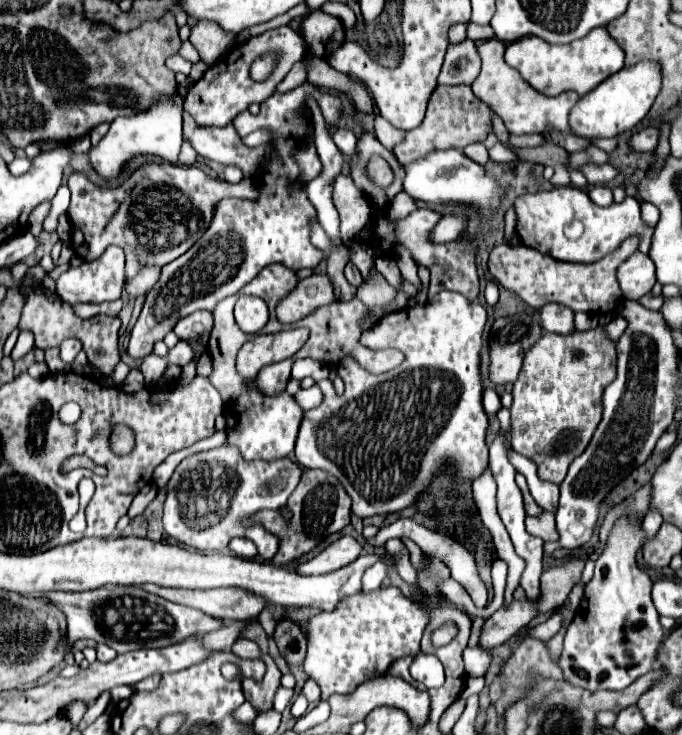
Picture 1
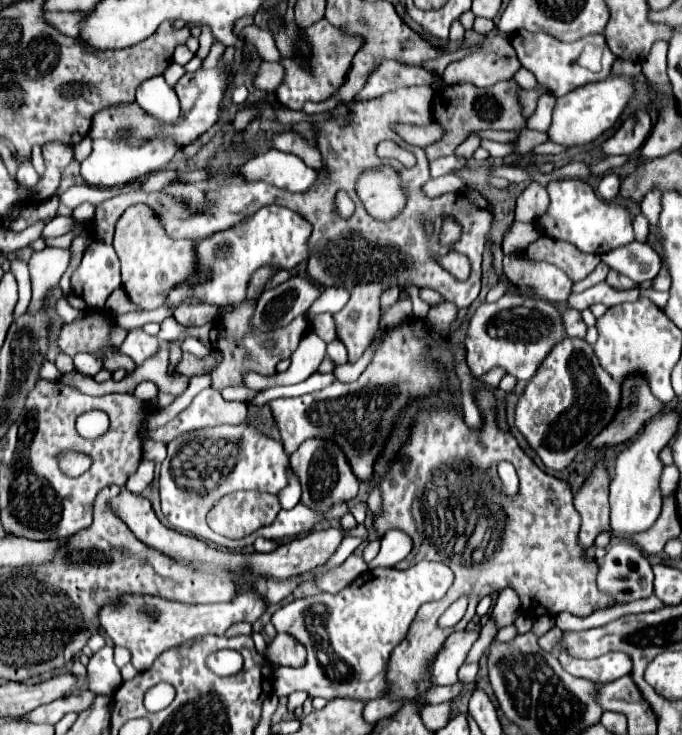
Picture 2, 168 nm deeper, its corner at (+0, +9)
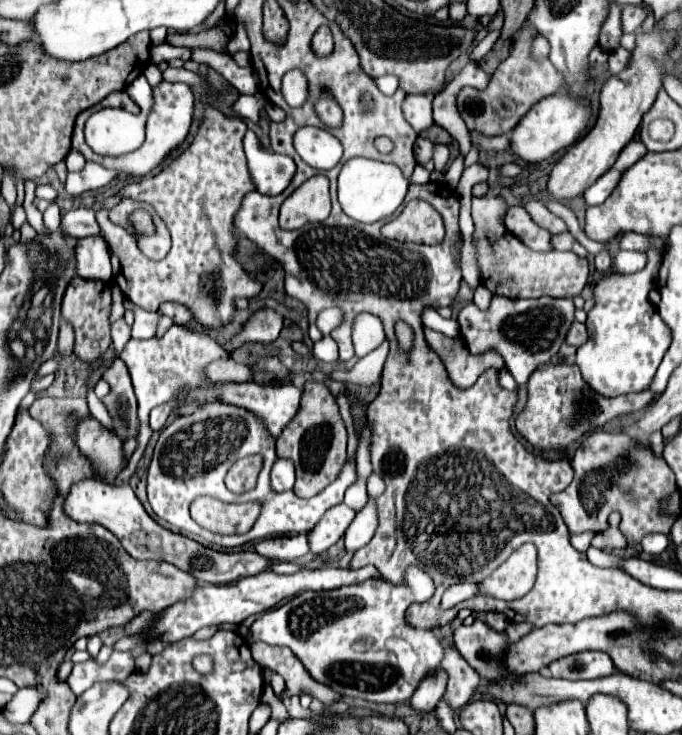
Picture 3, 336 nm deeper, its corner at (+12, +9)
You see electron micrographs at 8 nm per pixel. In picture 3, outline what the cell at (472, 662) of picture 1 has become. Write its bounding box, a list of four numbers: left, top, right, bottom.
[486,613,508,631]

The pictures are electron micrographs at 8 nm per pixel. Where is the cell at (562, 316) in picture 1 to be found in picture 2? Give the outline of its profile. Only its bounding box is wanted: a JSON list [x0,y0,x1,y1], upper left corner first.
[562,309,586,339]

